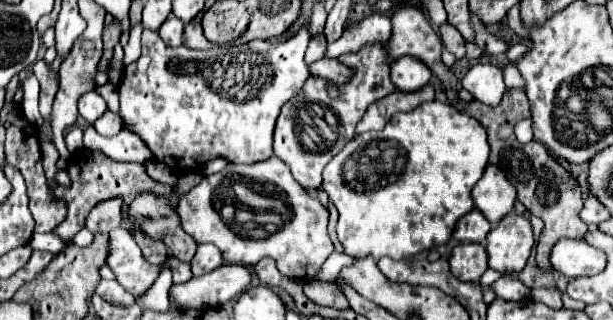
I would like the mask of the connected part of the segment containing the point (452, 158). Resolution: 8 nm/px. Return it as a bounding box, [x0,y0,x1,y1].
[322,101,490,259]

